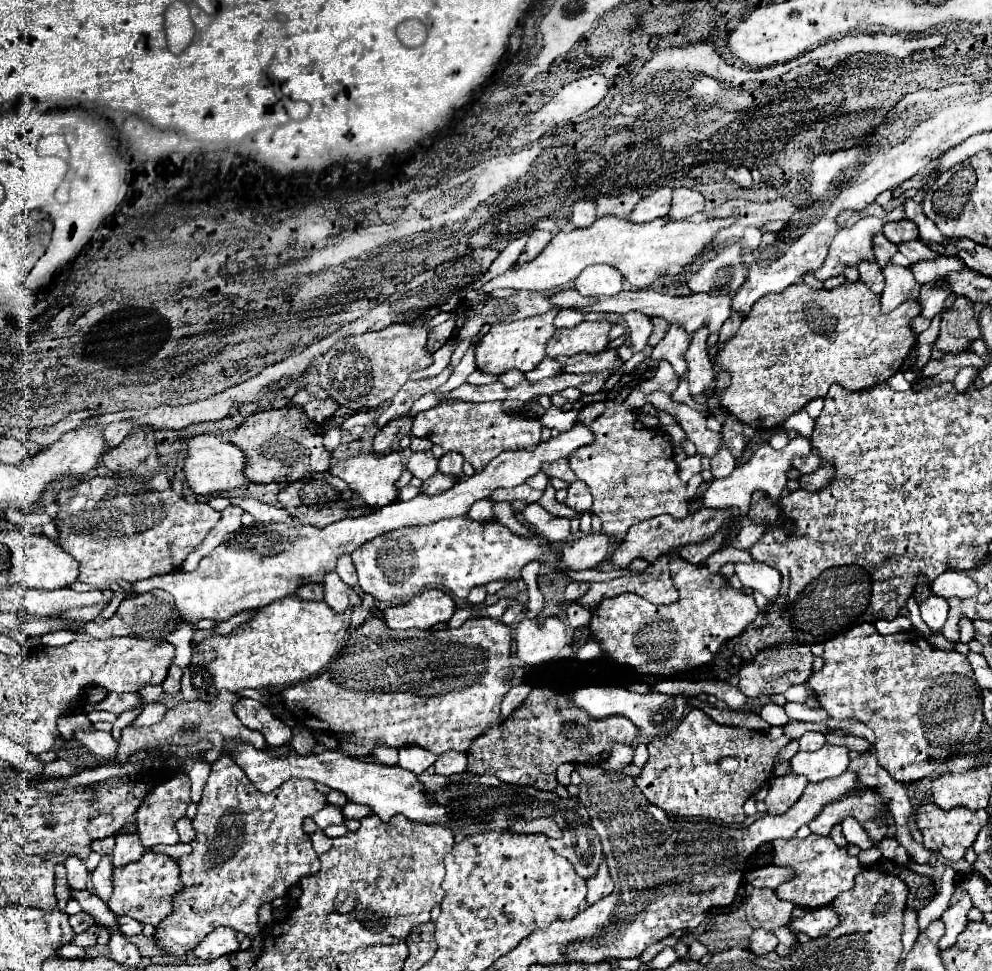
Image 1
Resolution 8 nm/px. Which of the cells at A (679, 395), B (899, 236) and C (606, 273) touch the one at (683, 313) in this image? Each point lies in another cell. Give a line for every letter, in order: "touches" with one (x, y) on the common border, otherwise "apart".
A: apart
B: apart
C: touches (608, 295)

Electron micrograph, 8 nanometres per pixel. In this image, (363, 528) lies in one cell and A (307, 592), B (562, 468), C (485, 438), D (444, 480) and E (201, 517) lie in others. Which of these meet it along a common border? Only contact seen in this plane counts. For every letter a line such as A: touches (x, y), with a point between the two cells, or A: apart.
A: touches (307, 582)
B: touches (552, 460)
C: touches (505, 451)
D: touches (444, 490)
E: touches (147, 578)

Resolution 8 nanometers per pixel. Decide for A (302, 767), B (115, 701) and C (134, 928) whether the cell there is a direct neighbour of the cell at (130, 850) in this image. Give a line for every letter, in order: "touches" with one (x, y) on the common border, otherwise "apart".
A: apart
B: apart
C: apart

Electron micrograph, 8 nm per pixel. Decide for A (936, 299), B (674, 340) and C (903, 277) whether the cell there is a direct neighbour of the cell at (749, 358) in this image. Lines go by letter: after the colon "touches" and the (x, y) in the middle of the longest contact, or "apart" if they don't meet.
A: touches (920, 306)
B: apart
C: touches (895, 307)

